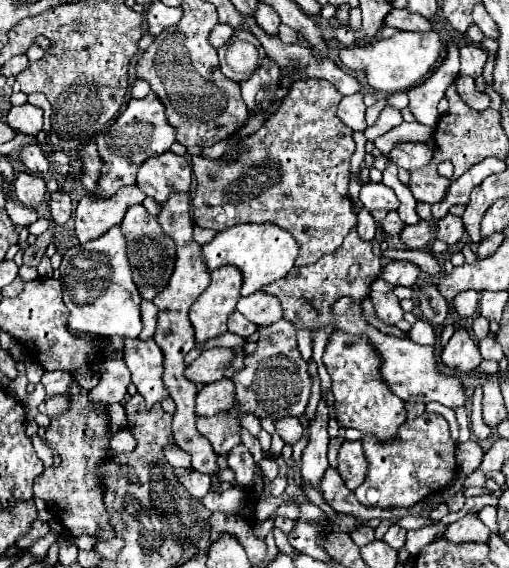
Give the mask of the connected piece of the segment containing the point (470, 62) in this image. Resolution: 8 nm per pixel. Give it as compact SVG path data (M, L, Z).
M465 45L459 49L459 59L461 59L461 69L459 75L469 75L469 77L479 77L483 71L483 65L487 61L487 51L481 47Z

